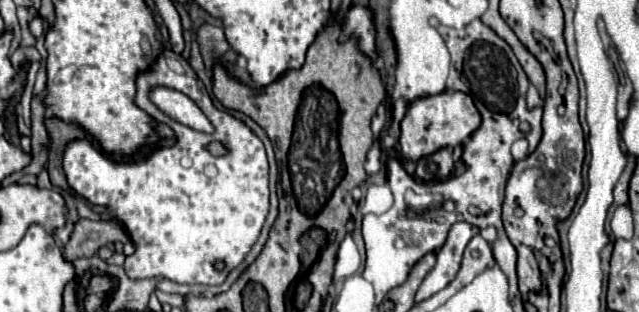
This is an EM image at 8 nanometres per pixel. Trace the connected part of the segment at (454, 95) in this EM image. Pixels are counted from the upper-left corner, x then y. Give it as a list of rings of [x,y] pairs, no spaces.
[[[451,91],[435,97],[415,99],[407,109],[405,119],[401,121],[401,137],[399,137],[401,155],[411,161],[419,161],[421,157],[431,155],[443,147],[453,149],[455,145],[461,145],[465,139],[469,139],[479,125],[481,115],[467,93]]]

